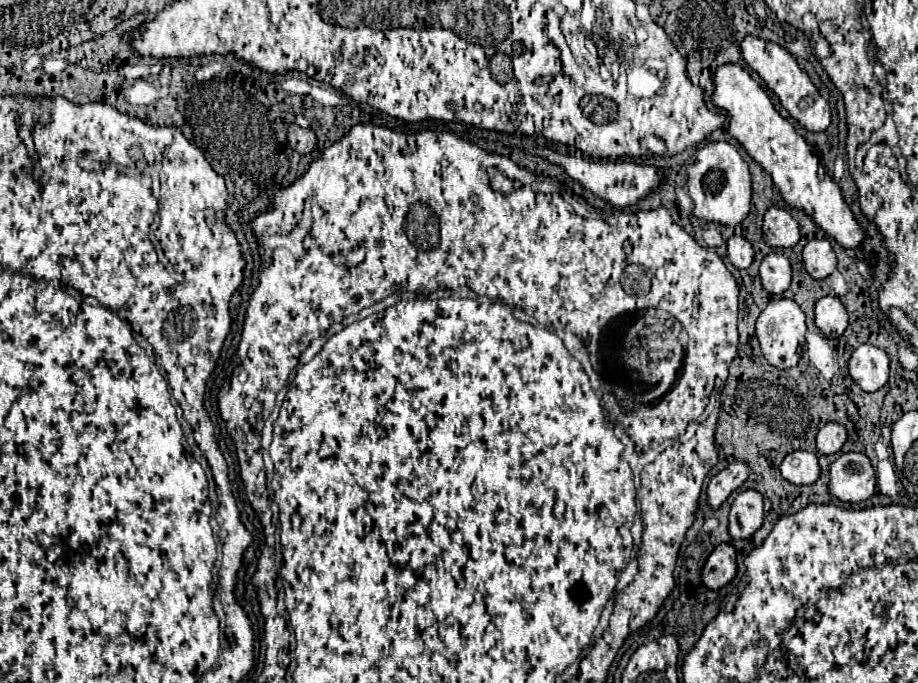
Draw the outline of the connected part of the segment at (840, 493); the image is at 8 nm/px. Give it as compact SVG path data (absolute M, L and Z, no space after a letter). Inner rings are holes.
M863 452L841 454L829 468L831 494L843 502L863 502L875 492L875 470Z

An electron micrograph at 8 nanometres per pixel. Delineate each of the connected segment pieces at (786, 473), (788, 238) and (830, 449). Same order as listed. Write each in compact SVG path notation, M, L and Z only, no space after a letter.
M795 450L785 456L781 462L781 476L791 484L813 484L821 474L821 466L817 462L817 454L807 450Z
M771 206L765 212L763 222L763 240L771 248L793 248L801 238L797 220L779 206Z
M827 422L817 434L819 454L835 454L847 442L847 428L839 422Z

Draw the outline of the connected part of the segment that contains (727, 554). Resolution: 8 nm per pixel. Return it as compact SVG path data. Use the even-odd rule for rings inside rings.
M719 544L705 562L703 582L711 590L723 588L737 574L737 550L733 544Z

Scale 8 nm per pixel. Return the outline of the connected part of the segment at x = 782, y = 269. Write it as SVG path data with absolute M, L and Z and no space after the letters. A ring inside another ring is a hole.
M767 254L759 266L759 274L769 294L783 294L791 286L791 262L783 254Z

